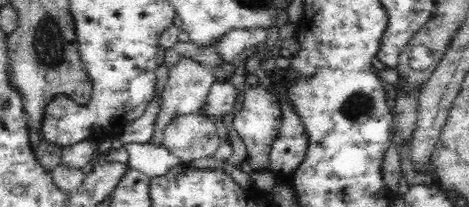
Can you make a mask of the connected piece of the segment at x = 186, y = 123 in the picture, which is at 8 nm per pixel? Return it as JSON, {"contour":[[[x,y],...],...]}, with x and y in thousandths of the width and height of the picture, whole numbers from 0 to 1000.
{"contour":[[[405,546],[358,589],[348,705],[384,763],[390,797],[407,773],[454,758],[473,686],[461,594],[429,546]]]}

